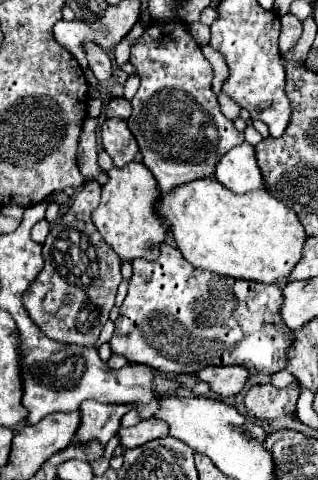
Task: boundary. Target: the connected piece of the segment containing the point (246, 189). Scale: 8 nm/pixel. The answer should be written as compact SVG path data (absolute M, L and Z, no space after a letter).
M242 143L242 145L230 149L216 165L214 177L224 187L228 187L230 191L234 191L238 195L264 189L262 171L256 163L254 147L250 143Z

